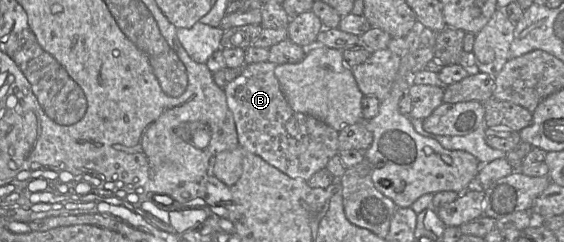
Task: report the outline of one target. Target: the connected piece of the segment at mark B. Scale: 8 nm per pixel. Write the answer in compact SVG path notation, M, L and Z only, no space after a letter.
M270 61L245 64L241 74L223 88L228 108L233 114L238 142L242 149L261 157L293 179L305 181L339 154L338 132L321 120L295 112L288 104L275 76L276 65Z

